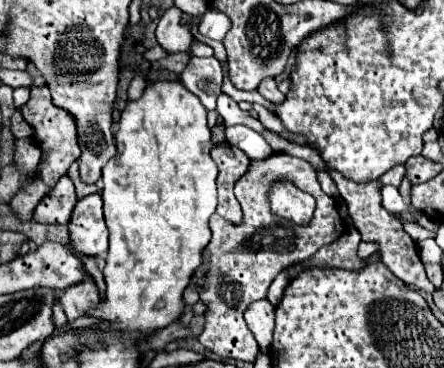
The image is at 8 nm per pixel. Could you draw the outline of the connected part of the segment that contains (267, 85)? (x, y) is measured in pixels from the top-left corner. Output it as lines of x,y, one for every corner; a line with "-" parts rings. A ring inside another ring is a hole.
266,77
266,79
258,85
258,93
260,93
264,99
268,99
270,103
280,103
280,101
284,101
284,95
278,91
274,77

